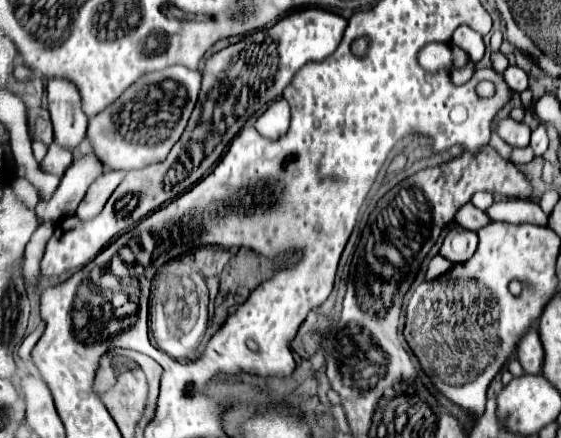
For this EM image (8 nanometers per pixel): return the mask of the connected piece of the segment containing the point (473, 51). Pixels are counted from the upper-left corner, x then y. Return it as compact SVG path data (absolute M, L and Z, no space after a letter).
M459 25L457 31L453 33L453 43L463 49L471 61L481 61L485 53L485 43L483 37L473 31L469 25Z

